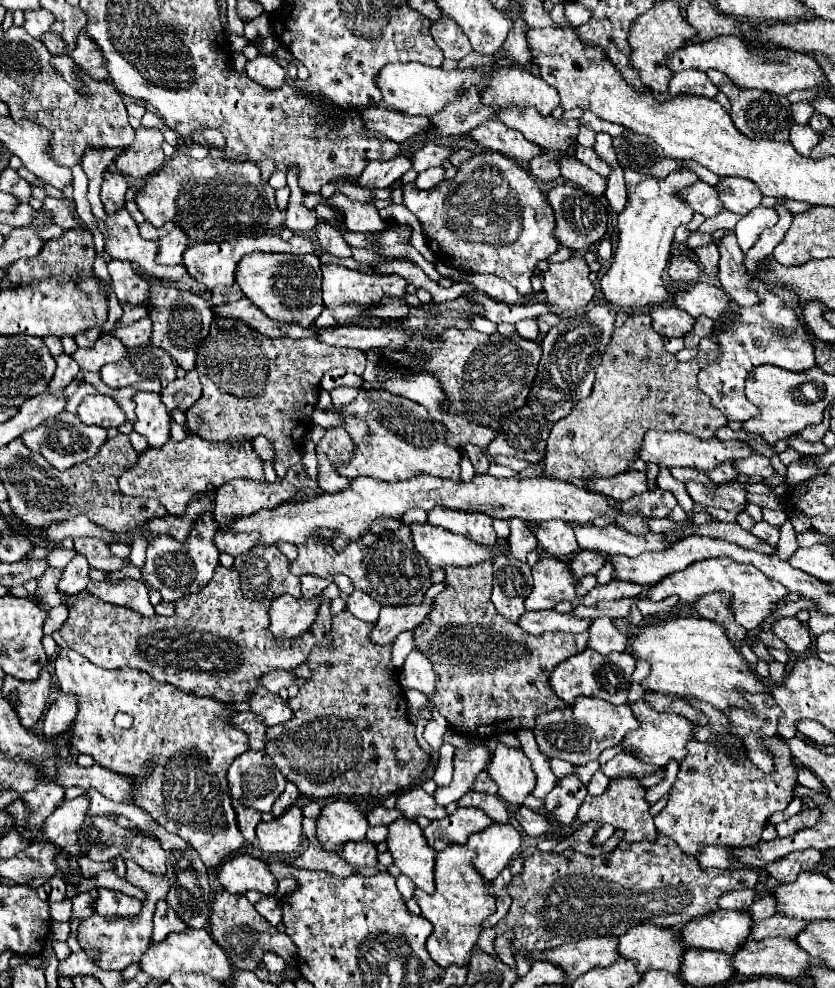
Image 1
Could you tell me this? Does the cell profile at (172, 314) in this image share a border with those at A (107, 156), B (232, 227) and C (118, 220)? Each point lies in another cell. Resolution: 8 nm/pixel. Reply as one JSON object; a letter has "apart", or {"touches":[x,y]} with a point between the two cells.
{"A":"apart","B":"apart","C":{"touches":[189,290]}}

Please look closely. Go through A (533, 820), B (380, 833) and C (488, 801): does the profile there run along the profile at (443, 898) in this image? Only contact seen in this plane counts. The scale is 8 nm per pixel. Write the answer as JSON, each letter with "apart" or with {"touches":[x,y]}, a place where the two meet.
{"A":"apart","B":"apart","C":"apart"}

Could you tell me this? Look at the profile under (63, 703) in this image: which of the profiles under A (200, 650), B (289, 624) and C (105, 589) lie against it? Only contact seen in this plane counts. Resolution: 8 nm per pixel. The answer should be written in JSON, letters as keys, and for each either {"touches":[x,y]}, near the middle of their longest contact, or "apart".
{"A":"apart","B":"apart","C":"apart"}

